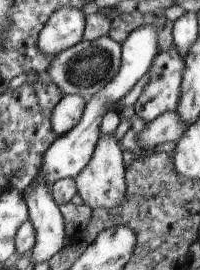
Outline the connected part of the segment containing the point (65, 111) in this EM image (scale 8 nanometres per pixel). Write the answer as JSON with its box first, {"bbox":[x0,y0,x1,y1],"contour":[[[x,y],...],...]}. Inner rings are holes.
{"bbox":[50,94,86,137],"contour":[[[70,94],[57,103],[50,116],[54,137],[67,134],[81,120],[86,102],[81,95]]]}

